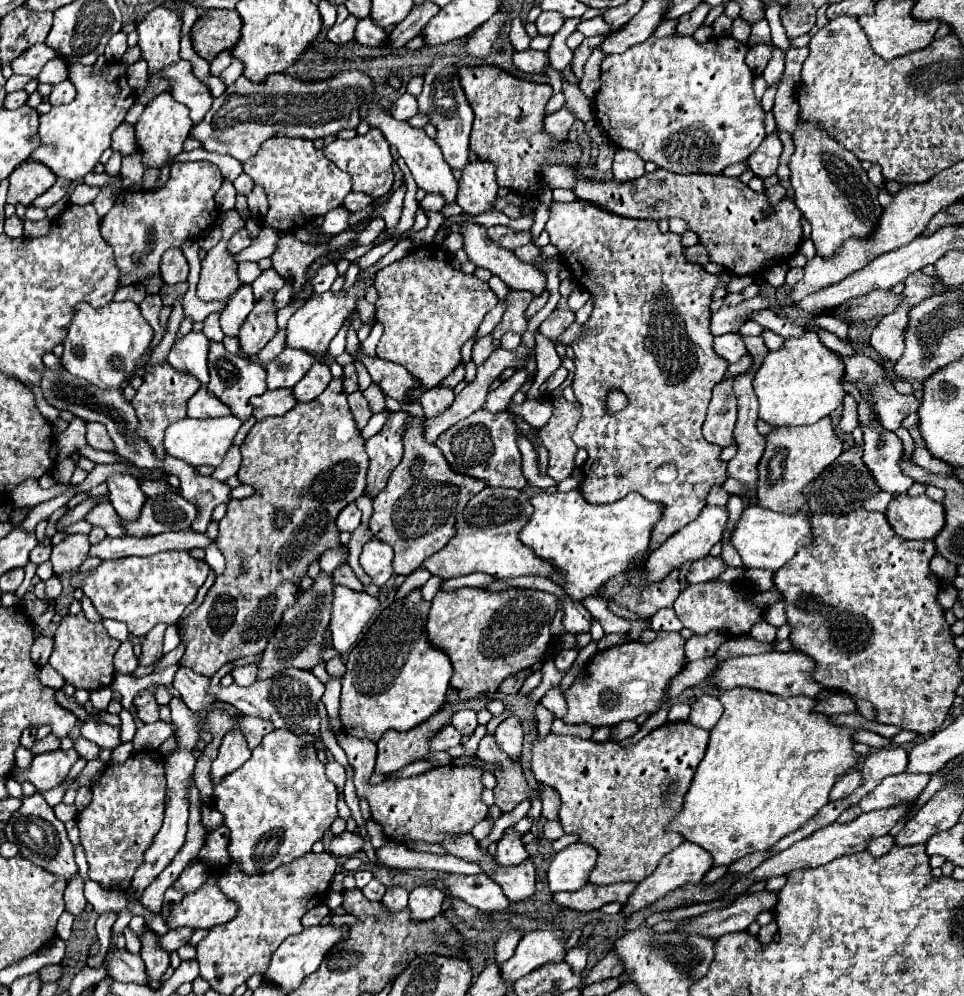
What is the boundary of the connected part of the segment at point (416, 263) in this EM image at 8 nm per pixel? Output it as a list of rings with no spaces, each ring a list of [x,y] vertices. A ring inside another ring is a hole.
[[[432,244],[416,246],[406,258],[382,268],[376,274],[374,286],[378,290],[376,320],[384,324],[384,334],[378,342],[376,356],[404,366],[412,376],[420,380],[420,388],[416,388],[414,396],[420,396],[432,386],[438,386],[440,380],[460,364],[460,348],[476,334],[486,312],[490,312],[498,304],[498,296],[490,290],[488,282],[476,278],[474,274],[454,270],[448,264],[444,248]]]

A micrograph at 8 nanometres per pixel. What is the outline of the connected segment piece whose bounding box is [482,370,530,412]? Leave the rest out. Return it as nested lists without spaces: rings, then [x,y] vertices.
[[[516,370],[516,374],[508,380],[504,380],[496,390],[488,392],[488,398],[482,406],[482,410],[492,410],[492,412],[504,412],[510,404],[510,398],[514,392],[518,392],[522,388],[522,384],[530,378],[530,374],[526,370]]]

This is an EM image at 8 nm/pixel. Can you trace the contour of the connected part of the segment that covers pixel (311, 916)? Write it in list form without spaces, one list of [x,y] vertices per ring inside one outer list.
[[[320,904],[320,906],[316,906],[316,908],[312,908],[310,912],[306,912],[304,914],[304,918],[302,918],[302,924],[304,926],[312,926],[312,924],[320,924],[326,916],[330,914],[330,908],[326,906],[326,904]]]

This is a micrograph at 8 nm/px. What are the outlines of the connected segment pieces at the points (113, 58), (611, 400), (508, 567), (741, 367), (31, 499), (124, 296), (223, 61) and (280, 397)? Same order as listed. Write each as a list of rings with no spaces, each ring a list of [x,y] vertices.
[[[118,32],[118,34],[114,34],[114,36],[110,38],[104,56],[106,56],[110,62],[118,62],[126,50],[128,50],[128,46],[126,46],[126,34],[124,34],[124,32]]]
[[[608,390],[608,396],[606,396],[606,412],[608,414],[614,414],[614,412],[620,412],[624,406],[628,404],[628,398],[622,390]]]
[[[484,488],[478,492],[464,508],[464,512],[456,518],[456,534],[454,538],[432,558],[424,562],[434,576],[440,578],[456,578],[470,572],[486,572],[496,578],[512,578],[512,576],[540,576],[552,580],[552,566],[542,558],[536,558],[528,546],[524,546],[518,538],[520,530],[528,514],[524,510],[532,510],[530,498],[524,490],[512,488]]]
[[[746,354],[744,358],[736,361],[735,363],[731,363],[728,366],[728,370],[726,370],[726,374],[723,379],[731,378],[732,376],[736,376],[742,372],[744,372],[751,364],[752,357],[750,354]]]
[[[30,478],[30,480],[24,480],[22,484],[18,484],[14,490],[12,490],[12,496],[10,496],[10,504],[14,508],[24,508],[24,506],[34,506],[34,504],[40,504],[44,500],[50,500],[54,496],[60,496],[68,490],[72,490],[74,484],[60,484],[60,482],[54,482],[52,488],[48,490],[42,490],[38,486],[38,480]]]
[[[132,284],[132,286],[124,286],[124,288],[118,288],[116,294],[114,294],[114,300],[132,300],[136,304],[140,304],[142,300],[146,298],[146,288],[142,284]]]
[[[226,50],[226,52],[222,52],[222,54],[218,54],[218,58],[216,58],[216,62],[212,62],[210,66],[212,66],[212,74],[214,76],[220,76],[228,66],[230,66],[230,62],[232,62],[232,54]]]
[[[266,390],[264,394],[252,398],[254,418],[262,420],[268,416],[282,416],[296,404],[292,390]]]

